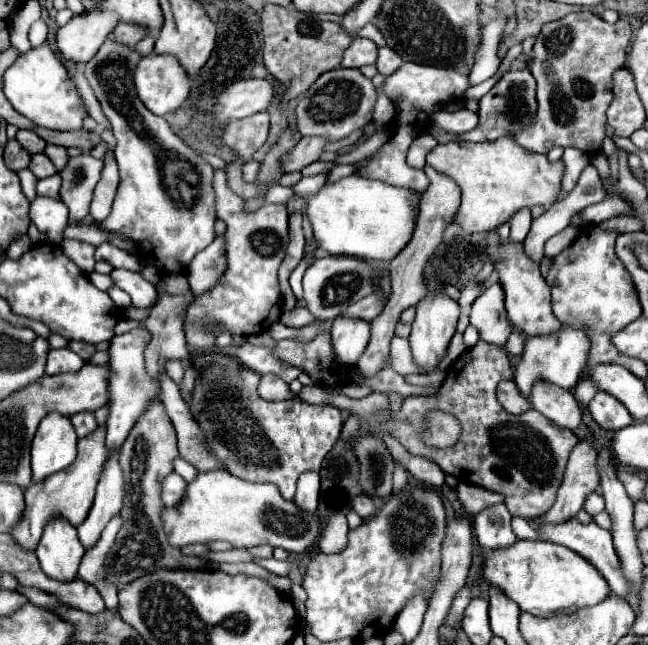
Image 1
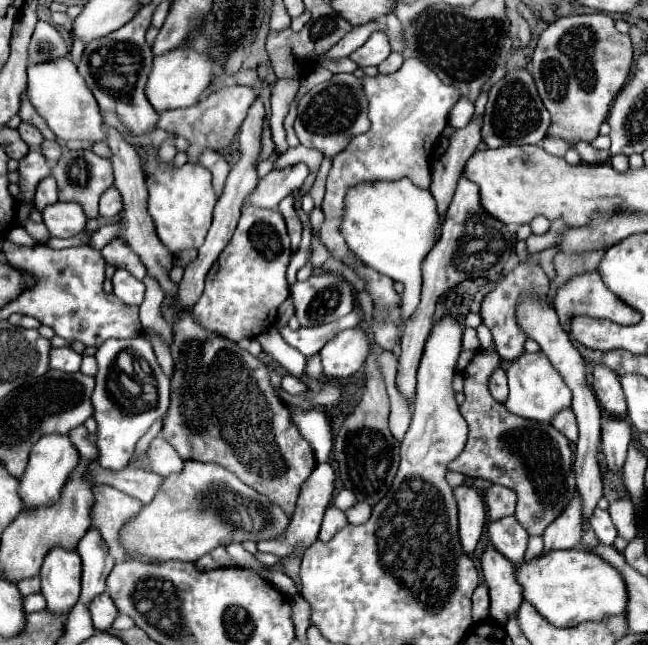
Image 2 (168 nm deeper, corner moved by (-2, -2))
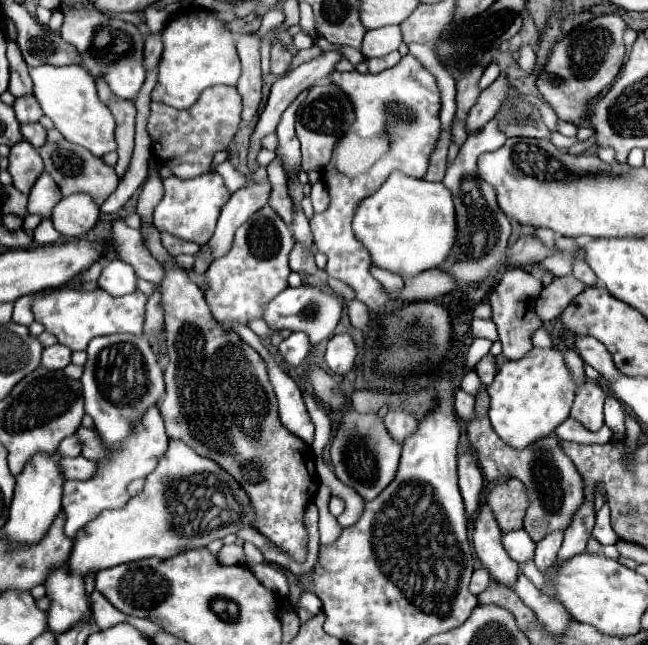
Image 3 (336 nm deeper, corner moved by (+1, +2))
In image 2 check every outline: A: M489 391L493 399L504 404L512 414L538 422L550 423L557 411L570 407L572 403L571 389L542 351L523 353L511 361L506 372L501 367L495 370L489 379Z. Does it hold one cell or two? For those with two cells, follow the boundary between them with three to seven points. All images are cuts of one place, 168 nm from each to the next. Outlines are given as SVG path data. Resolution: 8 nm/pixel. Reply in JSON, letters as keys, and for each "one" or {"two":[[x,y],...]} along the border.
{"A":{"two":[[506,372],[507,396],[504,403]]}}

